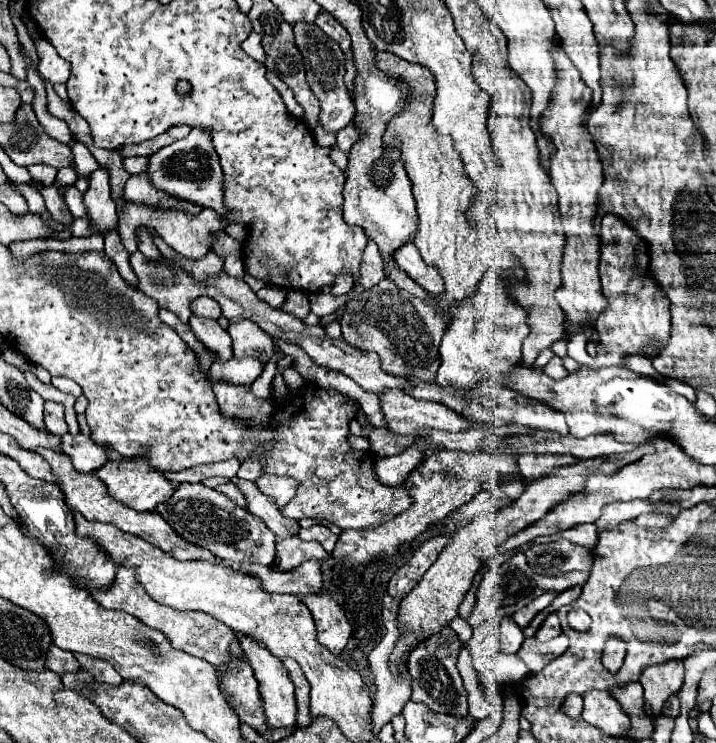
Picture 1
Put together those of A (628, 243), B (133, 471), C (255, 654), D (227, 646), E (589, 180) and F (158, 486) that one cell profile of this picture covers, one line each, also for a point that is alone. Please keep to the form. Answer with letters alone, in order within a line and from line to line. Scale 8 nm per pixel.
A
B F
C
D
E

